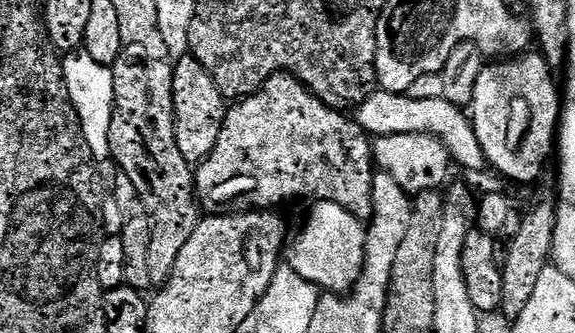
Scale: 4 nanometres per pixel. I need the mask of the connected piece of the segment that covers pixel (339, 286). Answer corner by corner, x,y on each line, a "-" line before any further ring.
334,202
312,203
313,211
305,218
301,231
292,235
287,246
287,265
305,281
325,292
345,292
356,281
365,258
362,219

